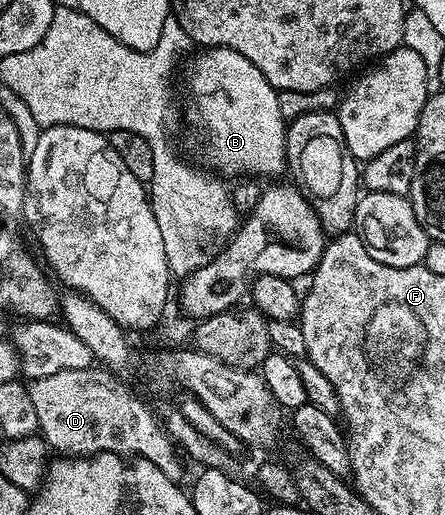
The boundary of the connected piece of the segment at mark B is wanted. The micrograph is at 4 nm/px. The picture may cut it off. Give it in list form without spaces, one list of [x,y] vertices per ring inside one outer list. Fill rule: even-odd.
[[[210,47],[196,53],[185,75],[185,87],[189,90],[189,115],[205,134],[208,166],[218,167],[213,169],[225,177],[264,177],[284,172],[287,120],[279,109],[277,88],[235,49]]]

